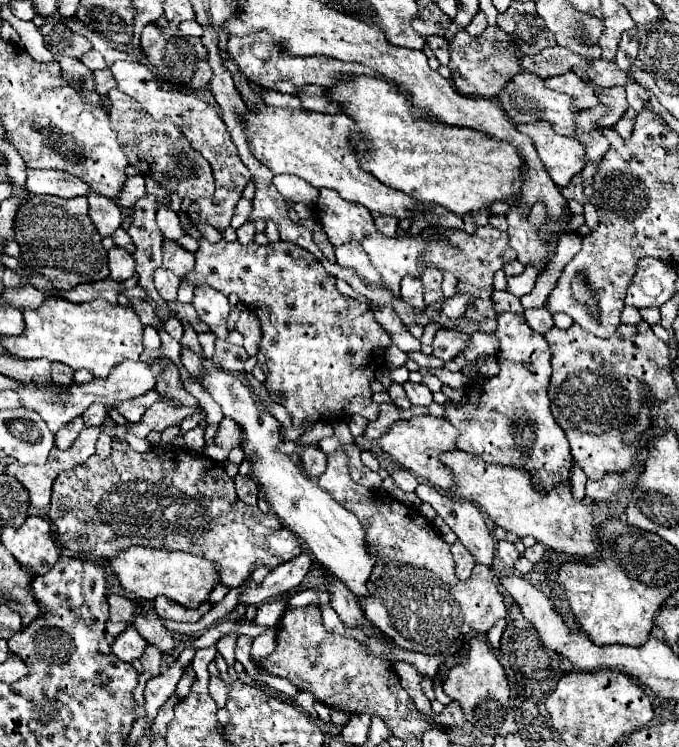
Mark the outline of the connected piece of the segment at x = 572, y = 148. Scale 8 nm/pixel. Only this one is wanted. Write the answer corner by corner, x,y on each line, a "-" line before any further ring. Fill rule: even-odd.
546,121
518,125
518,131
534,139
536,151
558,187
566,187
570,179
584,167
584,145
570,137
560,137

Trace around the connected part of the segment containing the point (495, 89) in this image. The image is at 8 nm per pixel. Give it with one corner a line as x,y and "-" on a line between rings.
498,25
486,27
480,37
472,37
466,31
458,31
450,41
450,71
452,83
462,95
470,97
498,97
500,89
522,71
522,51
514,39

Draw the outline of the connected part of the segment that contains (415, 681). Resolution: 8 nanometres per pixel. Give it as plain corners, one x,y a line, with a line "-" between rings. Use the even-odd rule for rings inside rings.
402,661
395,663
394,669
400,677
402,687
406,689
418,711
427,717
431,717
433,715
431,702
421,689
418,671
413,666

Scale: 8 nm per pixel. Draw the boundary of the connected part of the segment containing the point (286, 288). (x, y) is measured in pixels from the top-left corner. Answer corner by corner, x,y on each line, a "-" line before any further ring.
200,239
200,249
194,253
196,265
186,275
194,285
210,285
224,295
236,293
240,301
260,319
262,341
260,347
266,351
266,387
270,391
278,391
286,395
286,409
292,417
292,427
284,429
284,441
298,439
304,431
304,419
310,421
336,421
346,419
350,415
362,415
370,421
378,417
378,405
372,403
370,381
374,379
374,369
380,363
380,357
390,347
390,337
376,323
372,309
368,303
360,303
356,299
344,297
334,287
334,277
326,273
320,261
316,261
306,249
300,249
292,243
268,243
258,245
250,241
242,245
240,241
218,241
208,243

